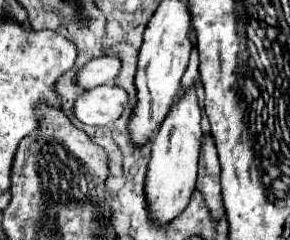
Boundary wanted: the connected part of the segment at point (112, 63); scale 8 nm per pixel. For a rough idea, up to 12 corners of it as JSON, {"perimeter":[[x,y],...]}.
{"perimeter":[[114,55],[88,61],[78,85],[94,89],[118,77],[122,61]]}

